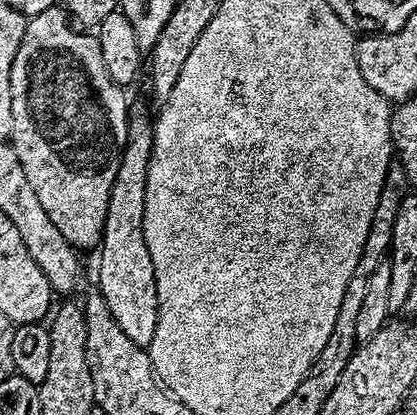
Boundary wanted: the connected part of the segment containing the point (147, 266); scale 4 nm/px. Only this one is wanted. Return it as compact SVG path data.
M134 106L127 114L128 133L123 147L116 179L113 181L105 214L102 241L98 249L99 290L108 305L109 312L120 329L138 347L149 348L156 321L159 319L159 297L156 293L155 269L148 245L144 239L144 200L147 193L148 165L154 144L154 128L151 115L142 107Z

